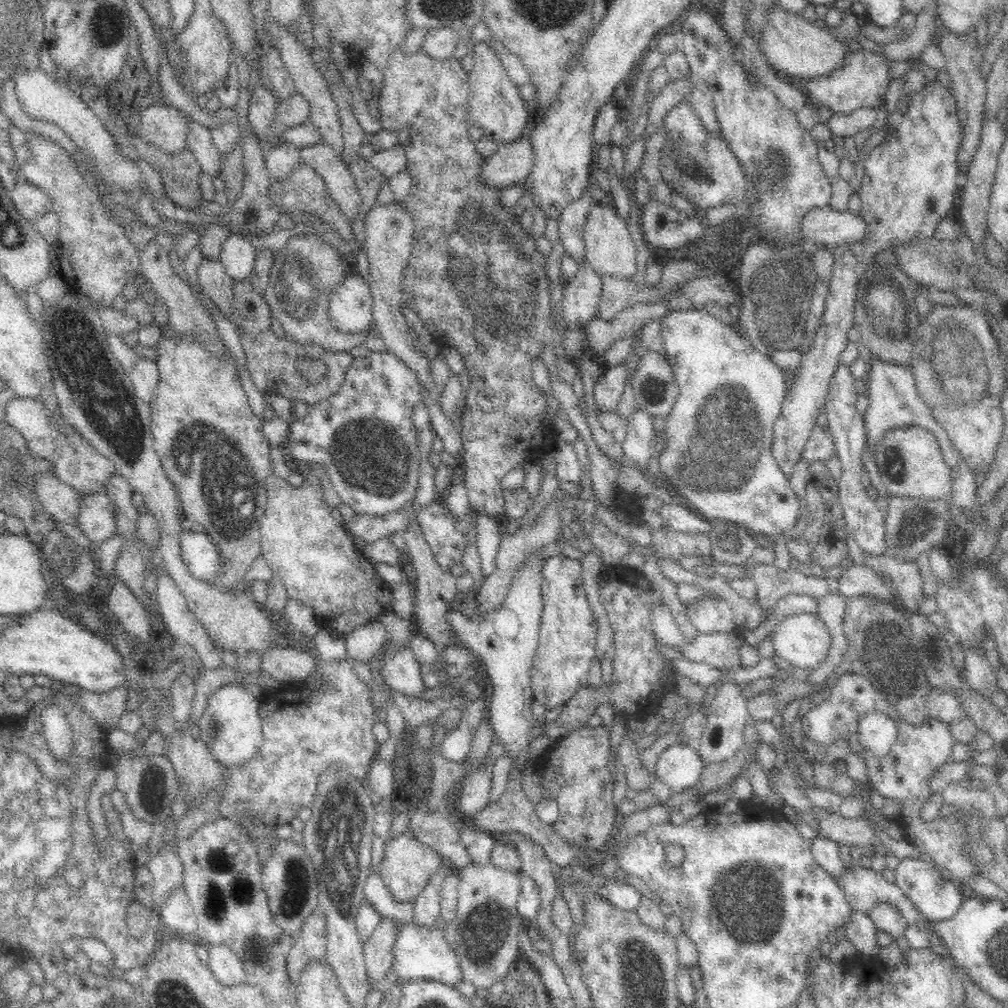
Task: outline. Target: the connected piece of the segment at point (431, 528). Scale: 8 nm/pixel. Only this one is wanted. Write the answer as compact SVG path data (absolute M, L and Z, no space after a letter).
M445 497L433 500L418 510L417 519L422 533L424 533L432 555L434 555L434 561L444 573L451 574L456 564L463 566L462 556L464 556L466 549L471 545L477 546L477 518L478 514L472 510L460 518L454 516Z

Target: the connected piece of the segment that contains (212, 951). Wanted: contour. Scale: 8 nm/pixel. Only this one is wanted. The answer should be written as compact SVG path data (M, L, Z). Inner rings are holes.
M207 946L209 953L207 965L214 976L218 978L220 984L237 986L245 980L245 970L242 961L232 952L231 949L225 946ZM226 970L230 970L230 976L226 976Z

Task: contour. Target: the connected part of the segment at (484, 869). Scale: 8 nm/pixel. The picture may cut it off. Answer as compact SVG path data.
M483 863L458 873L456 919L446 923L442 932L452 953L458 958L461 979L470 981L480 993L506 979L520 952L517 935L522 919L517 914L518 872L520 870L505 872L503 868Z

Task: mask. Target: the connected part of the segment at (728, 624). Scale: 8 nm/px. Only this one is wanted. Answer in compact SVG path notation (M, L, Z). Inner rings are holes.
M705 597L693 605L688 604L686 614L698 635L732 632L738 627L731 606L722 598Z

